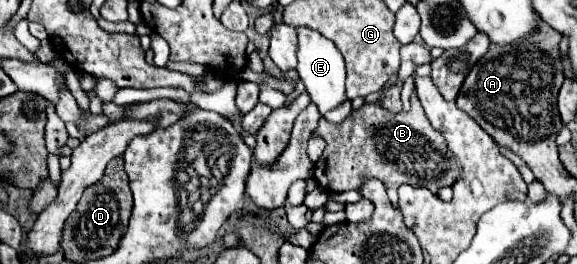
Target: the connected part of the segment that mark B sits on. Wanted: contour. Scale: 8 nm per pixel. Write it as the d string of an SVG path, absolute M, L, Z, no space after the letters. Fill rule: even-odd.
M410 97L410 111L392 113L382 107L380 101L364 103L358 111L350 113L342 123L330 123L322 119L312 135L326 141L326 149L320 161L314 165L316 183L332 193L344 193L358 189L370 177L376 177L388 189L390 201L396 205L396 191L402 183L428 187L432 193L452 185L460 171L454 165L444 137L430 125L418 97Z

